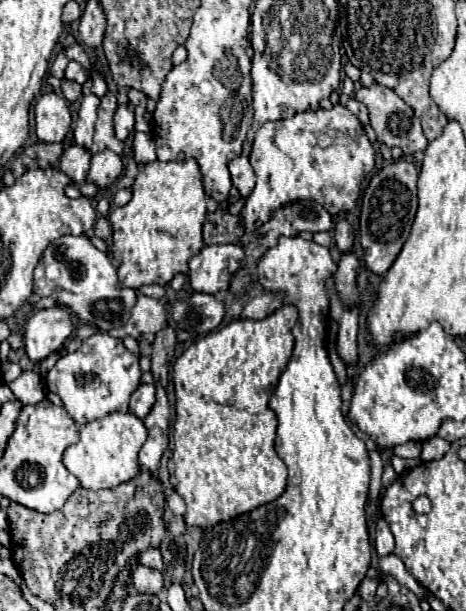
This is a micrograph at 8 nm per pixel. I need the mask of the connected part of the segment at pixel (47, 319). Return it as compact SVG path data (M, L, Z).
M59 305L41 309L27 321L25 351L33 363L41 363L53 351L59 351L71 333L73 323L67 309Z

